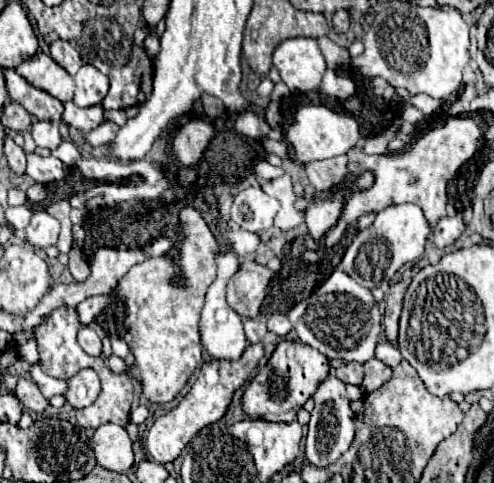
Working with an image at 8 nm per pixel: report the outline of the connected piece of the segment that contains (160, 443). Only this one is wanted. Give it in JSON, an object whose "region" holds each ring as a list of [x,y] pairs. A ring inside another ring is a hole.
{"region":[[[254,344],[254,346],[248,346],[246,352],[242,354],[240,360],[236,362],[228,362],[228,360],[210,360],[210,362],[204,362],[202,368],[200,368],[200,374],[196,378],[196,382],[192,384],[190,392],[180,400],[180,404],[170,410],[168,414],[156,418],[154,426],[148,430],[148,436],[146,436],[146,448],[148,448],[148,454],[160,462],[160,464],[168,464],[168,462],[174,462],[180,452],[186,448],[186,444],[206,426],[218,422],[224,414],[226,414],[226,408],[230,406],[230,400],[232,400],[232,394],[248,380],[248,366],[250,364],[250,372],[258,366],[260,358],[264,356],[264,348],[262,344]]]}

